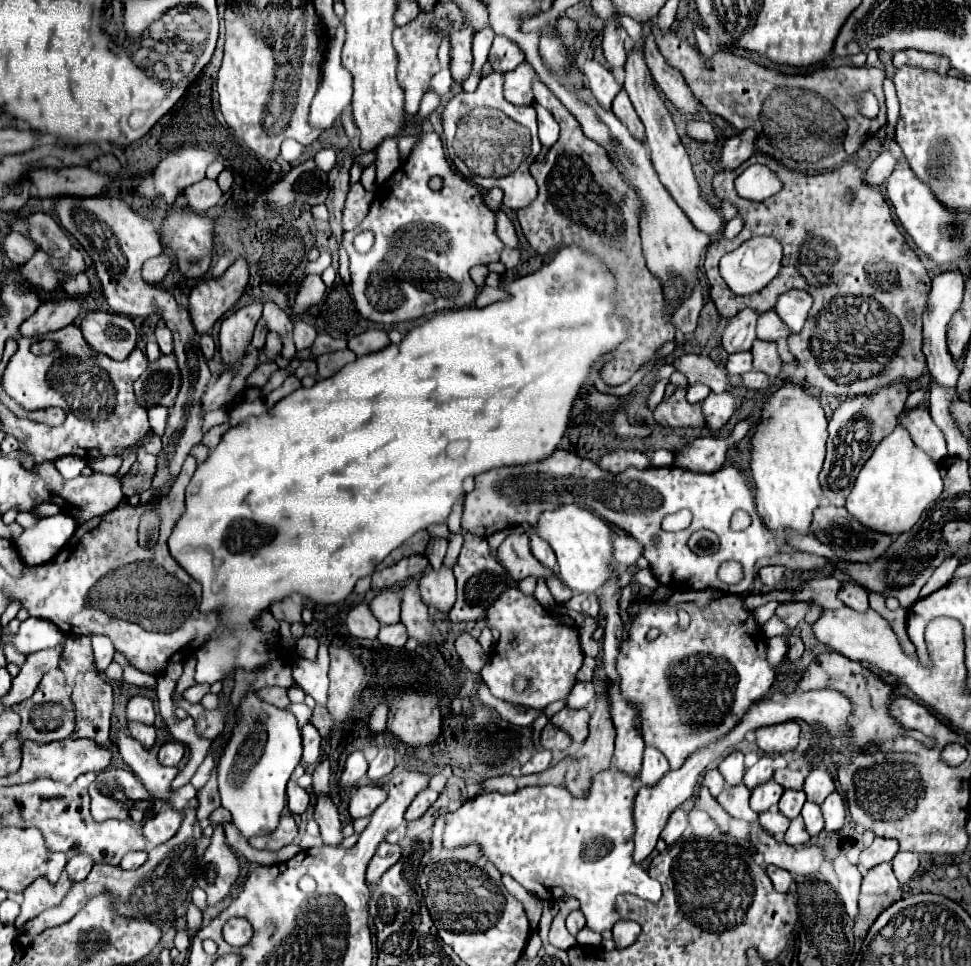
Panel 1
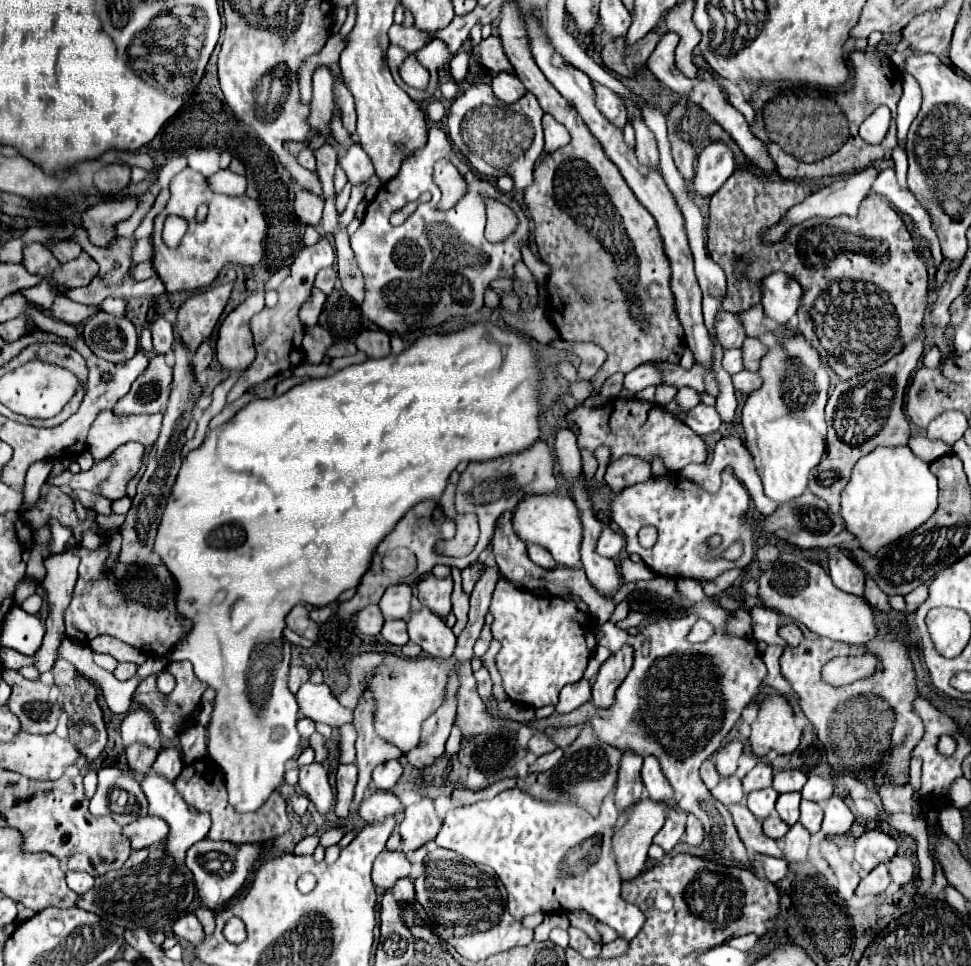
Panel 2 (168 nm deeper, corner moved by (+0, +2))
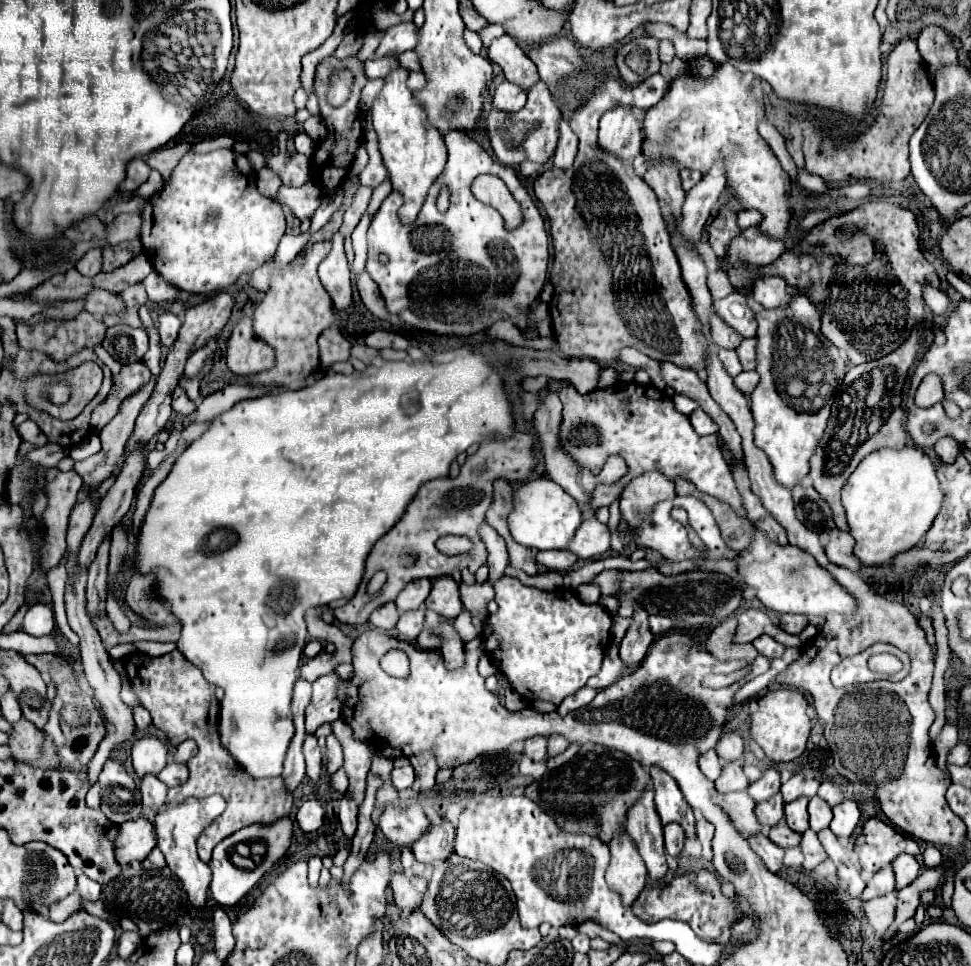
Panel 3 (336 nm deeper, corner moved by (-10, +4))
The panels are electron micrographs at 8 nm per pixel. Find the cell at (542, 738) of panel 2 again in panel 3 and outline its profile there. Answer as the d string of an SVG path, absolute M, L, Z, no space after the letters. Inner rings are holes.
M534 736L524 742L524 754L530 756L532 760L546 760L546 738L544 736Z

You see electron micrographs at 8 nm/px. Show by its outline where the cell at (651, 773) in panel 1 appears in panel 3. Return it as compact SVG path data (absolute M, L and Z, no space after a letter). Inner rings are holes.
M658 766L650 768L650 776L654 782L654 804L658 810L658 816L662 820L662 824L670 824L670 822L678 822L684 828L686 838L692 838L694 832L694 814L692 808L688 806L688 802L682 798L682 792L678 788L678 784L674 782L674 778L670 774L666 774L664 770L660 770Z

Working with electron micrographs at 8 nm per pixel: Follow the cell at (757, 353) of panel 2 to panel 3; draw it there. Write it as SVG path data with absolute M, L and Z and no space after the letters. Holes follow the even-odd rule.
M744 338L742 344L736 348L740 364L744 370L756 368L756 338Z

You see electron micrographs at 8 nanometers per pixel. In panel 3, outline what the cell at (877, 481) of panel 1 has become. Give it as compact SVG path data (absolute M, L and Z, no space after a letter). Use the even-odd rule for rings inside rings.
M906 446L902 450L882 448L868 454L858 464L858 468L850 474L842 490L842 504L846 508L850 534L856 540L854 556L864 566L872 566L872 568L880 568L882 564L888 564L896 554L916 546L918 540L930 530L936 514L942 508L942 500L944 500L944 492L940 488L936 470L930 458L920 448L914 448L914 446Z

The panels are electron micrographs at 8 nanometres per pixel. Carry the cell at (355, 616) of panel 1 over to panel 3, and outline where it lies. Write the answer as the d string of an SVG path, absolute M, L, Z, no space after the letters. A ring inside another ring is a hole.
M388 602L370 614L370 624L378 630L392 630L396 622L398 622L398 610L394 602Z

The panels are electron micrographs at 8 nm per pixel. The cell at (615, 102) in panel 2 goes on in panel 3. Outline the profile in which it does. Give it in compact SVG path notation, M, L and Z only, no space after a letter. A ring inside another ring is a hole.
M612 108L600 120L598 144L620 160L632 160L640 154L642 124L628 108Z

